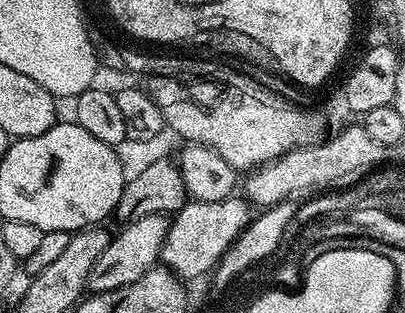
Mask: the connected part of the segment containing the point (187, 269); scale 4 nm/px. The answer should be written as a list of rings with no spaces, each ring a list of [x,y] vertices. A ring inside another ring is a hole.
[[[233,197],[217,203],[185,202],[171,216],[166,241],[160,250],[159,262],[181,280],[207,276],[254,219],[254,211],[247,199]]]

